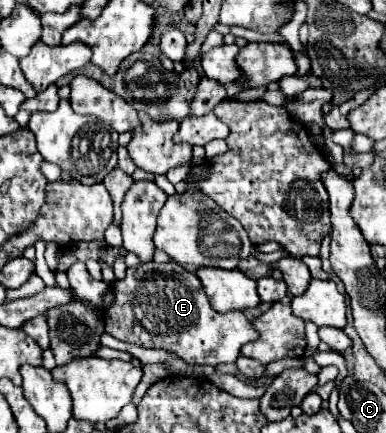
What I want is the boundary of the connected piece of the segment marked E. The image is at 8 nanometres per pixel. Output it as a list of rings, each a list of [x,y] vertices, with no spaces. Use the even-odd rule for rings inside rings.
[[[151,261],[149,265],[139,265],[139,269],[127,269],[125,279],[115,281],[113,293],[115,293],[115,305],[103,313],[105,329],[109,335],[113,335],[115,339],[139,345],[139,347],[171,351],[189,365],[215,367],[221,363],[235,363],[241,347],[259,337],[251,321],[241,311],[229,311],[225,315],[217,313],[209,305],[209,299],[205,297],[205,291],[201,289],[201,281],[197,279],[197,275],[187,271],[181,265],[175,265],[173,261],[167,261],[167,263]]]

